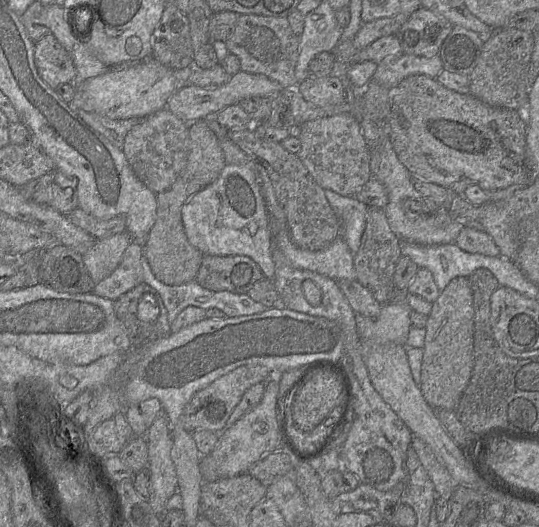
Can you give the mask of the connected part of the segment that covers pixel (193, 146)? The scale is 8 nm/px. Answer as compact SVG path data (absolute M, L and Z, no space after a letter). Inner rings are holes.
M206 120L190 124L186 165L170 187L156 194L156 219L146 236L144 256L155 278L166 285L177 286L195 280L203 254L187 240L181 209L196 193L215 181L227 164L219 140Z

